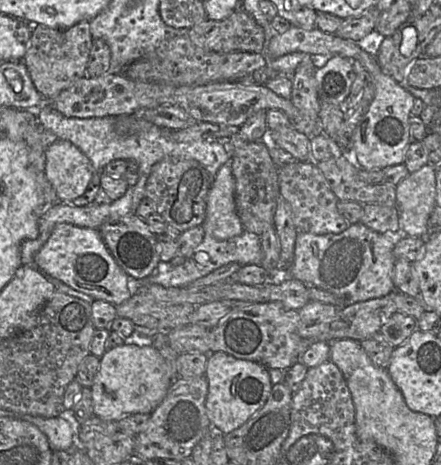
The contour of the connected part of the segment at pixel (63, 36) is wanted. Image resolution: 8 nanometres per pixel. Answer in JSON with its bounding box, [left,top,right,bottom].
[23,20,92,101]

